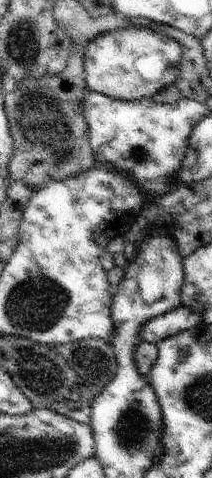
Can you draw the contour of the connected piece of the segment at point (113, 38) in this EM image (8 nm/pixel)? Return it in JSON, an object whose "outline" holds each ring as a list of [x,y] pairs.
{"outline":[[[128,26],[89,43],[84,58],[85,84],[90,92],[98,92],[112,99],[152,99],[178,79],[181,57],[181,45],[166,34],[144,29],[144,26]]]}

